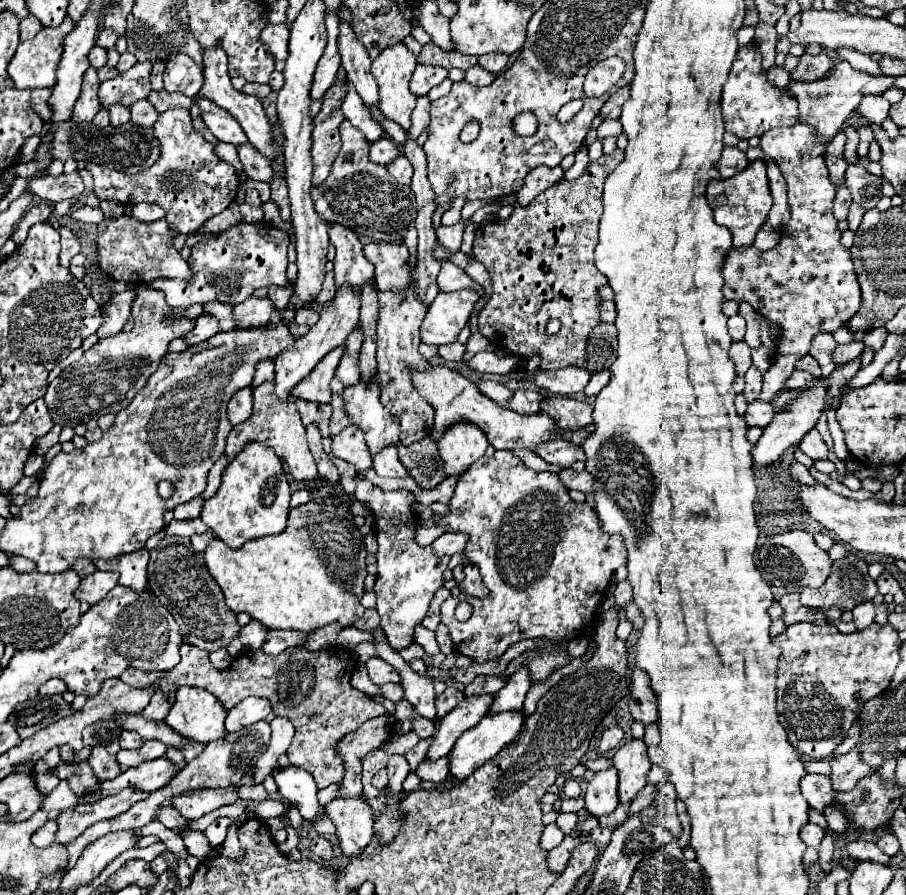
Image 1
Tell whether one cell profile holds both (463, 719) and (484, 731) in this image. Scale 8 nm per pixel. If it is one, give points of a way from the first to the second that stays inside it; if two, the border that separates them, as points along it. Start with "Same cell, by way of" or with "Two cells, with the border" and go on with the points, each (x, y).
Two cells, with the border (449, 755), (449, 752), (453, 750), (455, 742), (467, 730), (479, 724), (483, 716), (490, 711)

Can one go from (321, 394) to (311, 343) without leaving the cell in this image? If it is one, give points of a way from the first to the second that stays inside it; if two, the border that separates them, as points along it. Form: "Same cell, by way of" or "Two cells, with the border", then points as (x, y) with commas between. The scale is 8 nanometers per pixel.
Two cells, with the border (299, 383), (303, 381), (303, 378), (311, 374), (315, 366), (318, 366), (319, 362), (322, 362), (322, 359), (333, 350)

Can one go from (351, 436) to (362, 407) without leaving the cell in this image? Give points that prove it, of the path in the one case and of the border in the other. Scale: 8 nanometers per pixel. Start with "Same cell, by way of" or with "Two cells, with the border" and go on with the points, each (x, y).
Two cells, with the border (350, 423), (363, 430), (367, 448), (372, 457)

